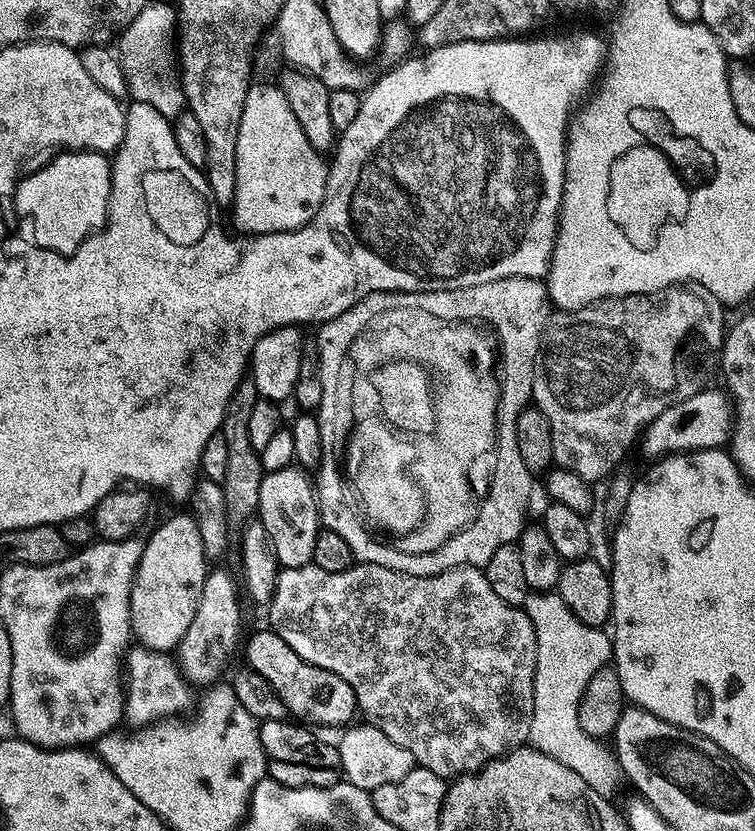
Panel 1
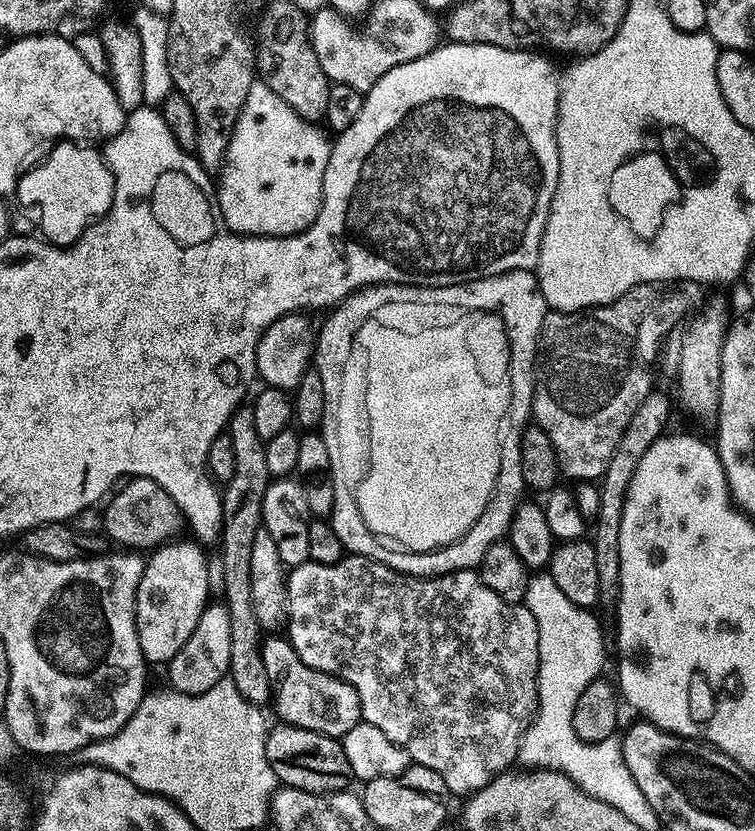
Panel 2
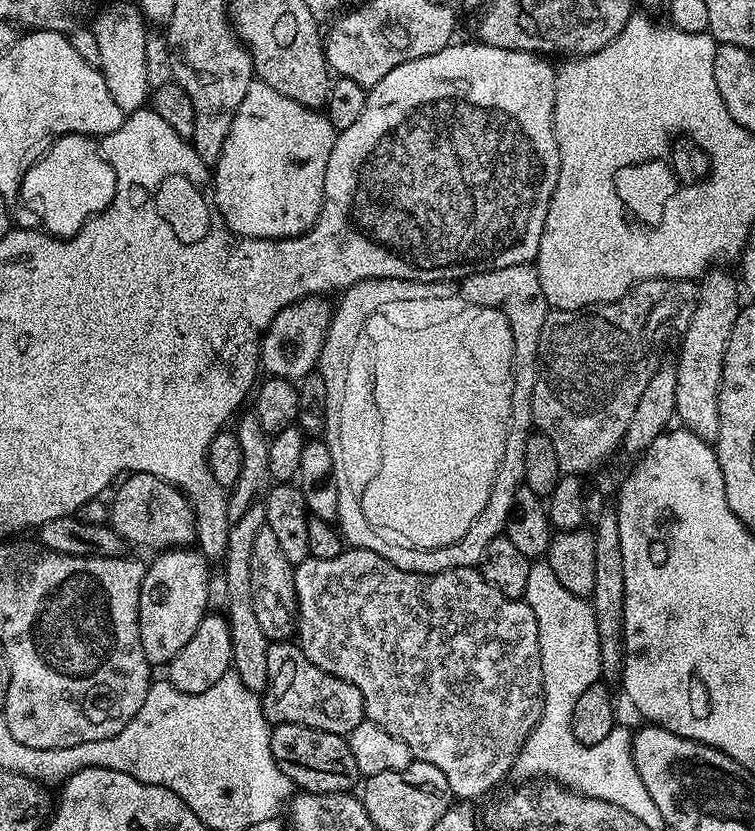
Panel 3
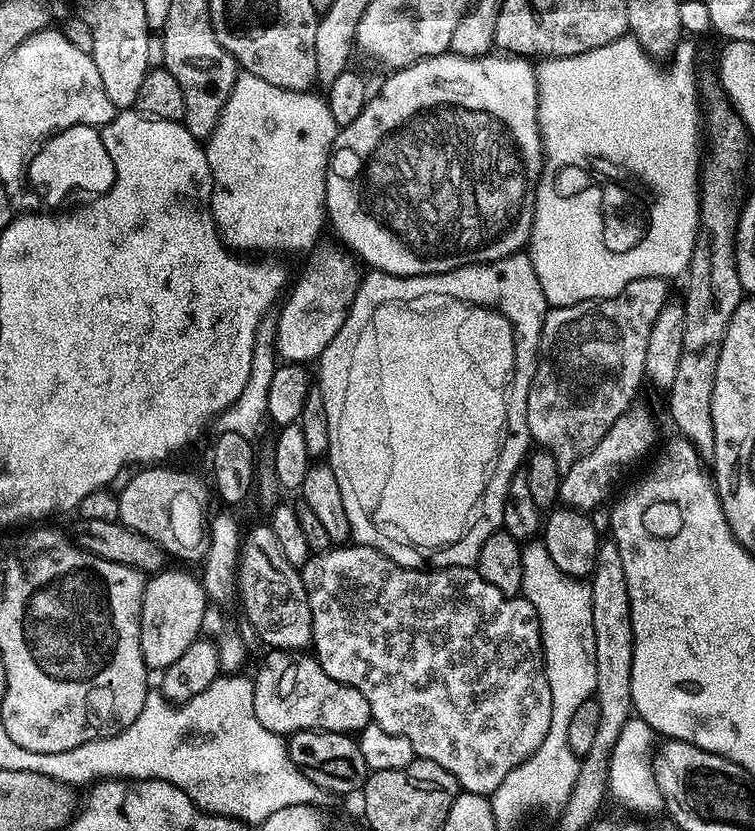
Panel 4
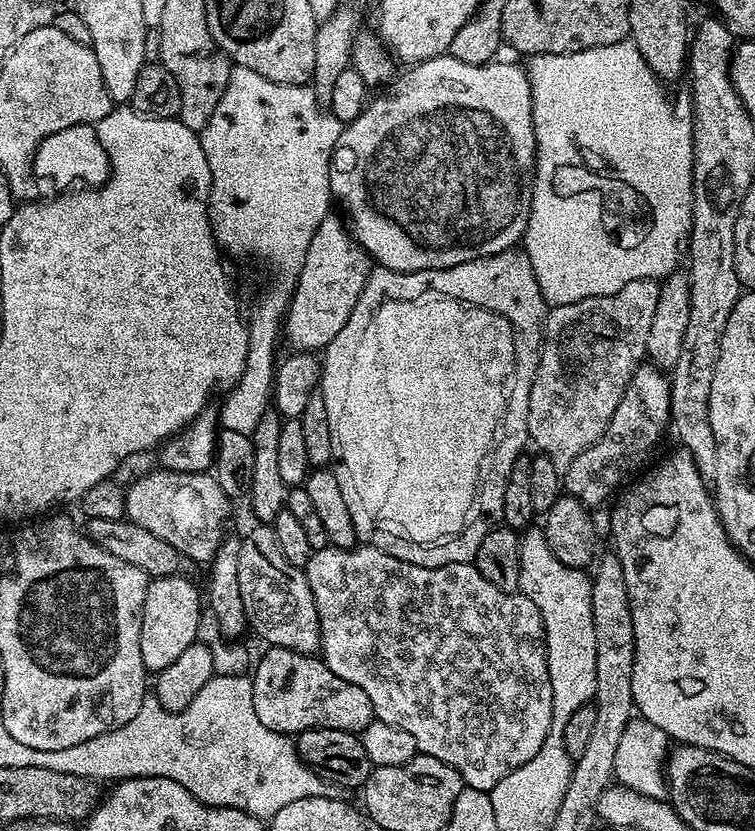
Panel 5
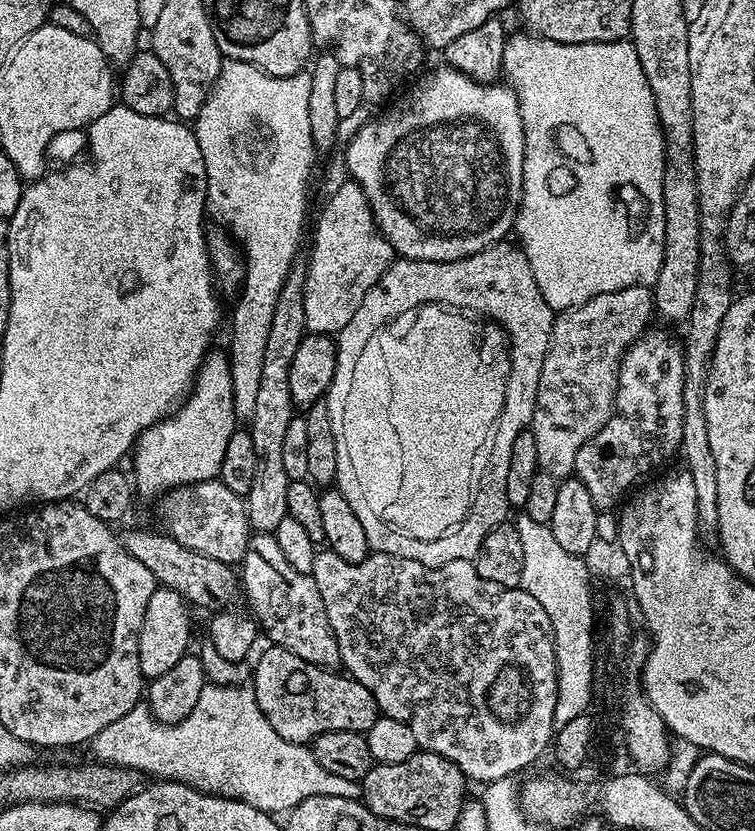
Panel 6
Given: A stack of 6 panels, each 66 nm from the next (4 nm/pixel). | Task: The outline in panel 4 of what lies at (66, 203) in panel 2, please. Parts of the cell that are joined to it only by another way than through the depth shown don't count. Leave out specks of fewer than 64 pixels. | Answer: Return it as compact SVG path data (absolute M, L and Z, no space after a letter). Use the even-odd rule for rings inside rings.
M75 124L41 144L36 157L28 164L26 180L46 203L60 204L75 192L89 192L87 195L92 198L103 196L112 188L115 177L114 162L106 154L99 129L91 124Z

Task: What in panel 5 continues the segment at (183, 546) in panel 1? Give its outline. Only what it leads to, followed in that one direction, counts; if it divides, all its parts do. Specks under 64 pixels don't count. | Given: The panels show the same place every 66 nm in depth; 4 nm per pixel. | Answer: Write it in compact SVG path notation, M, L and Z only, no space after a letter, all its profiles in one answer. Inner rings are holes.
M184 574L179 576L158 576L148 585L146 602L142 606L140 645L142 646L142 662L149 673L155 674L166 670L166 666L170 666L170 662L175 662L185 652L186 646L197 643L198 622L202 611L202 604L200 604L202 592L201 589L199 592L188 579L189 577Z

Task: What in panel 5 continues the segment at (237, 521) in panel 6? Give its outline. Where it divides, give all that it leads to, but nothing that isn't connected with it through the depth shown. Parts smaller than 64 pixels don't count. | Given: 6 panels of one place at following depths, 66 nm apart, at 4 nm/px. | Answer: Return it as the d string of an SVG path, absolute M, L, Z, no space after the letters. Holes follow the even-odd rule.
M161 467L160 472L149 470L144 477L129 484L125 491L124 515L132 523L142 526L142 530L150 530L162 542L170 542L174 550L183 556L189 556L197 565L207 565L216 556L222 541L225 539L224 523L228 520L228 511L234 508L233 501L218 486L215 475L208 472L171 472L169 468Z

